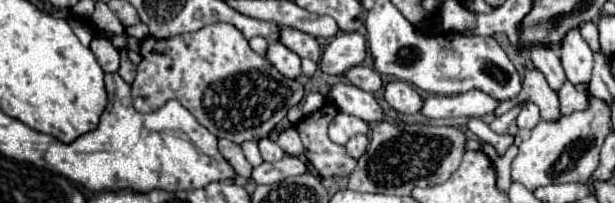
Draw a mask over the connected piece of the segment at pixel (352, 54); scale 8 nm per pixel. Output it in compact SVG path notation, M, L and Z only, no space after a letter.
M342 33L336 35L326 47L320 69L328 75L344 75L348 69L362 65L368 55L368 43L362 33Z

